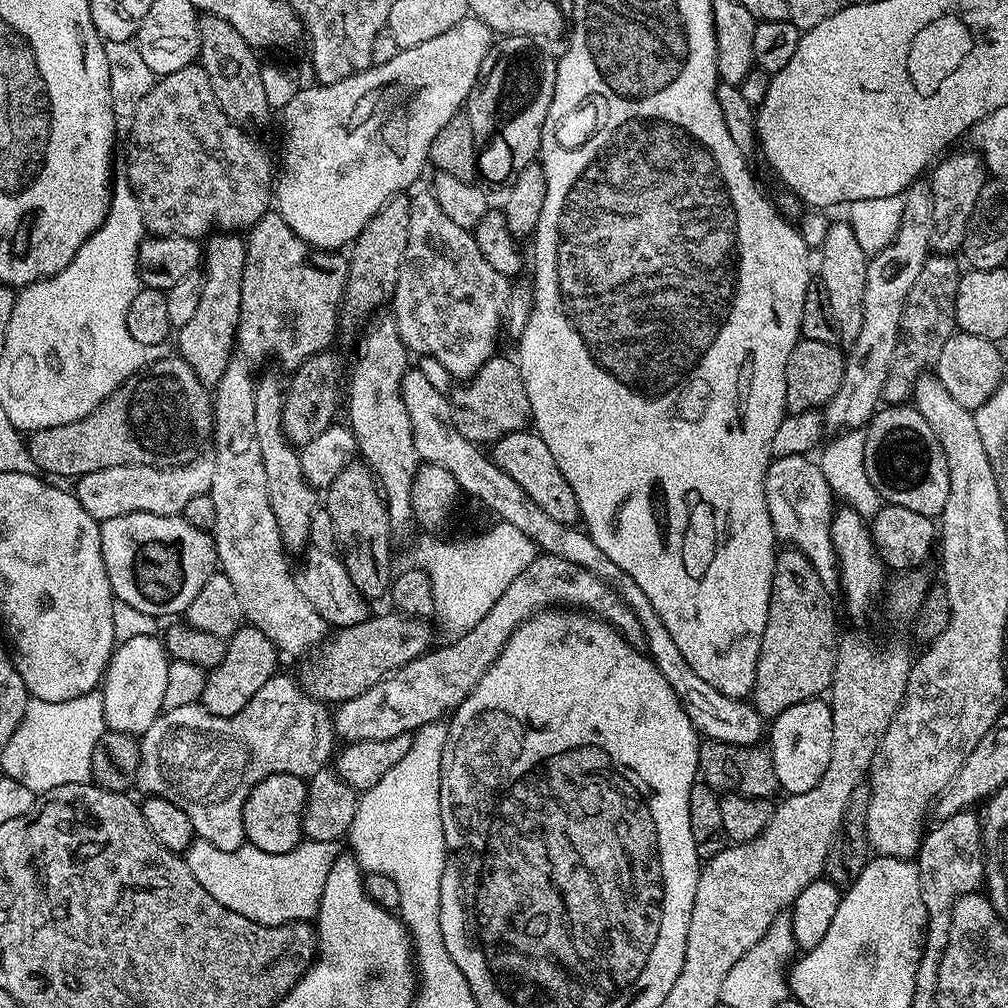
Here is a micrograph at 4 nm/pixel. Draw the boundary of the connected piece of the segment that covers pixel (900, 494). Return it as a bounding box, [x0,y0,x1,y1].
[865,406,950,518]

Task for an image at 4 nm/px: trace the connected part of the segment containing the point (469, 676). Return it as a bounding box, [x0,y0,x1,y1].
[334,554,644,744]

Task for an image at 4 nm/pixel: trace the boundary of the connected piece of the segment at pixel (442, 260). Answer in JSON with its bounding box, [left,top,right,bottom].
[390,190,510,382]

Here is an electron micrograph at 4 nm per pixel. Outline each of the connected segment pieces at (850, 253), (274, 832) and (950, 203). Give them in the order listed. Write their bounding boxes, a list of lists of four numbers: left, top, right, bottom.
[[818,222,870,346],[242,774,308,854],[930,150,986,254]]

